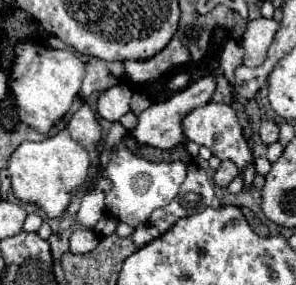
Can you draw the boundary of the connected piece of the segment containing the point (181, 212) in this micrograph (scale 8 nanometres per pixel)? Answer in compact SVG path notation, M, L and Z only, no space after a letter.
M189 163L187 179L183 181L177 197L163 209L151 213L149 221L159 229L159 233L165 233L181 217L201 213L205 207L215 207L215 209L219 207L219 201L213 193L213 183L209 181L203 167L199 167L197 163Z

